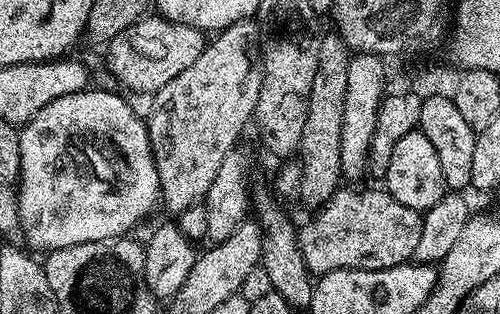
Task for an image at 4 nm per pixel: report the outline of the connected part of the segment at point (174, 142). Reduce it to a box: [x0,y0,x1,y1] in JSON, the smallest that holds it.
[146,19,264,213]

